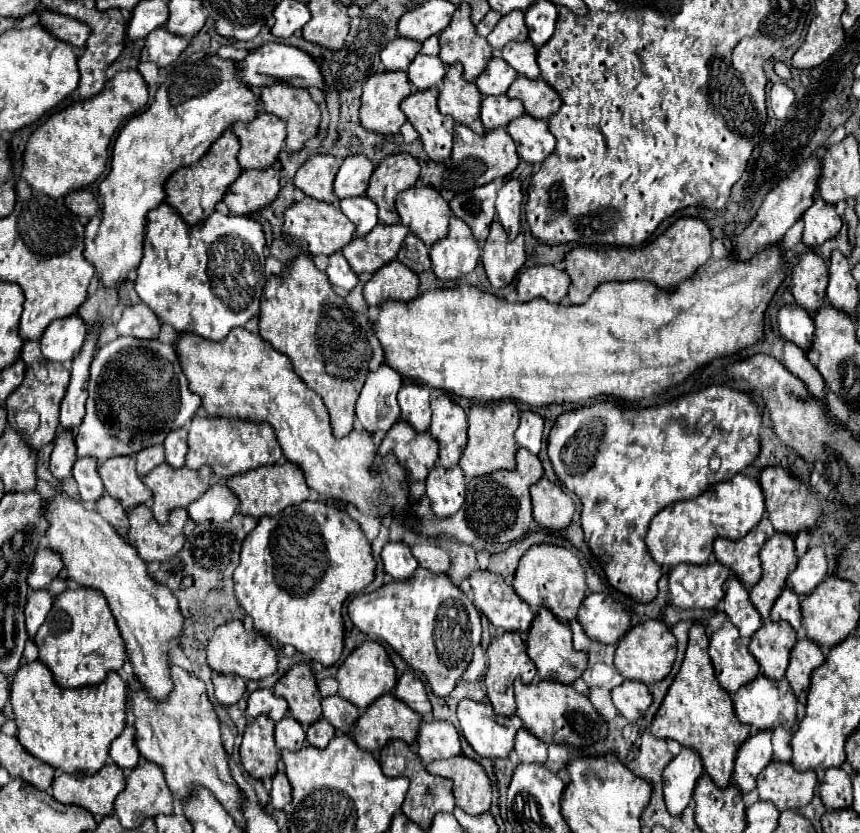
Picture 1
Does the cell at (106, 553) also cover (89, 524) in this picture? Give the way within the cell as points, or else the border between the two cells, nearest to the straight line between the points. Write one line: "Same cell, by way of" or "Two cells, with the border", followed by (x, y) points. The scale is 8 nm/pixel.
Same cell, by way of (89, 543)

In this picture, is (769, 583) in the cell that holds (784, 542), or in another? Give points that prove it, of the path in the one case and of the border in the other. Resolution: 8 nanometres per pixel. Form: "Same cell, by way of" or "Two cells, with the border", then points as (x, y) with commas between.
Same cell, by way of (786, 556), (774, 584)

